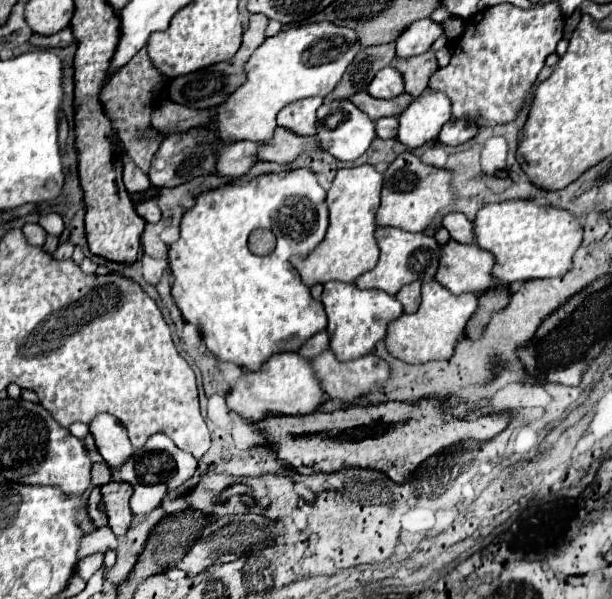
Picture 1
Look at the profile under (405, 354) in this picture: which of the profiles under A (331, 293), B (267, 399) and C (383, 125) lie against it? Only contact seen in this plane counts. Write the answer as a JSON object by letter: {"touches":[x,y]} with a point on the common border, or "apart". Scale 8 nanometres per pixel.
{"A":{"touches":[390,324]},"B":"apart","C":"apart"}

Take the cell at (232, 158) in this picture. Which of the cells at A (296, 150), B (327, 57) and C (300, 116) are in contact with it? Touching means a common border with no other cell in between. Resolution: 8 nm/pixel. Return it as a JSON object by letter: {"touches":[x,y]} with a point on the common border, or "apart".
{"A":{"touches":[260,150]},"B":{"touches":[248,139]},"C":"apart"}

